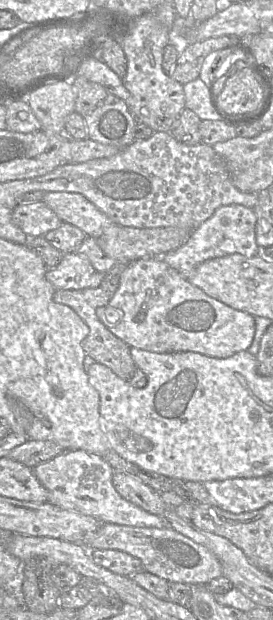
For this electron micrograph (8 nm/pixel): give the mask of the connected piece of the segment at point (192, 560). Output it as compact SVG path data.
M105 523L86 536L82 543L89 550L113 549L136 557L145 571L168 582L189 585L206 585L210 580L223 575L222 565L206 547L178 533L172 527L134 527Z

